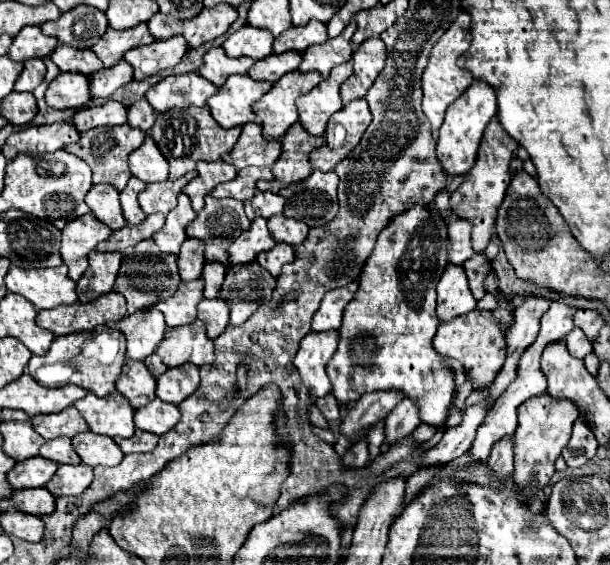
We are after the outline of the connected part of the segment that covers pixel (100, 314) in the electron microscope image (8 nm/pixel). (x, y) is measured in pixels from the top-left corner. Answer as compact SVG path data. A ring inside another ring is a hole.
M109 292L89 304L71 304L57 306L51 310L39 310L37 324L45 330L51 330L55 336L75 334L85 330L95 330L107 322L117 322L127 314L125 298L117 292Z

